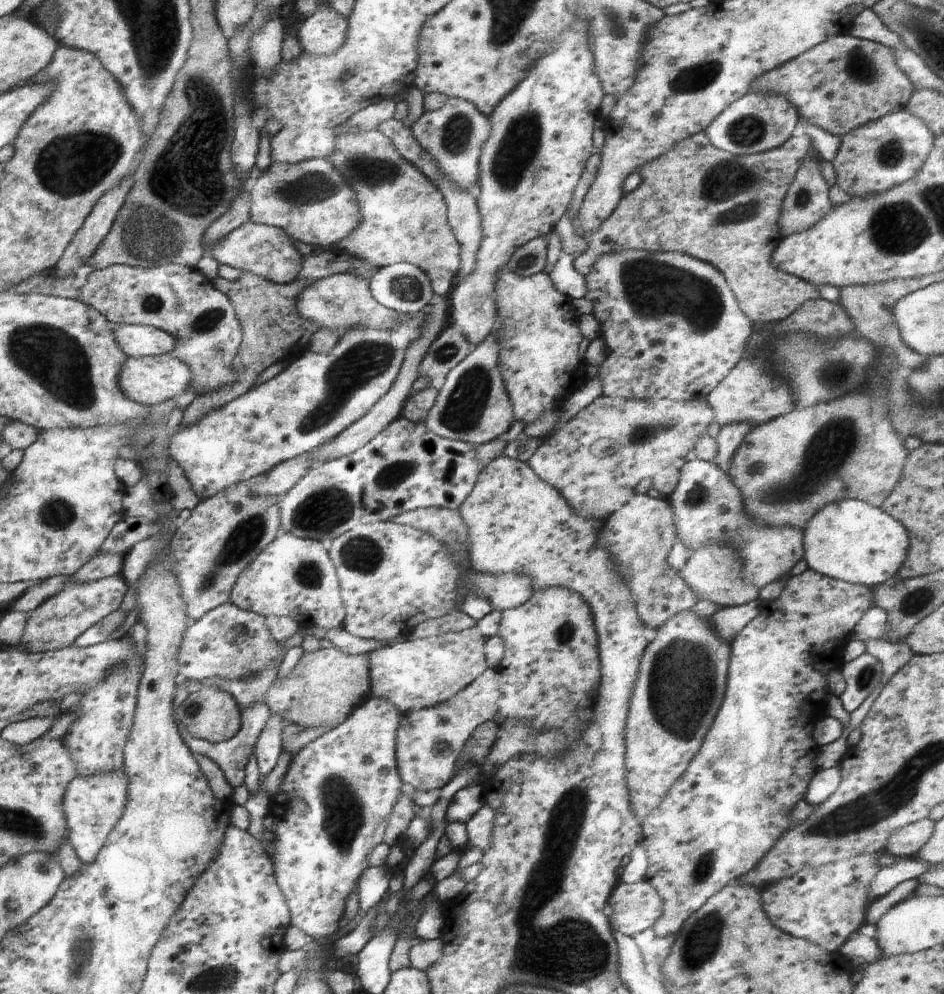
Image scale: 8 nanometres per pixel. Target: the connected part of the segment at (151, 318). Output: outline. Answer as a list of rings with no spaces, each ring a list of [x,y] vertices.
[[[169,263],[160,267],[141,268],[111,265],[94,269],[79,290],[79,301],[118,325],[150,325],[174,336],[175,358],[192,372],[190,390],[212,394],[224,384],[236,380],[234,358],[242,341],[242,330],[230,300],[216,290],[213,282],[200,270]]]

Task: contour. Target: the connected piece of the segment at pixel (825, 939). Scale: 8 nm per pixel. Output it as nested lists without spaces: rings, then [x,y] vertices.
[[[878,853],[827,863],[811,868],[805,865],[788,877],[771,881],[761,890],[764,912],[772,924],[797,939],[813,942],[829,953],[839,948],[866,922],[870,884],[878,872]]]

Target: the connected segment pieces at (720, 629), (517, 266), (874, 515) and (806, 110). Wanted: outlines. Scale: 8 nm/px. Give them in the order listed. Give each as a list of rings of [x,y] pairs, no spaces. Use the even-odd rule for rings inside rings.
[[[756,600],[748,605],[721,608],[711,617],[710,624],[720,637],[734,638],[748,622],[756,618],[760,603],[760,600]]]
[[[534,238],[518,246],[508,262],[507,269],[520,276],[534,276],[547,269],[547,242]]]
[[[842,500],[820,510],[803,530],[804,557],[808,567],[825,575],[874,590],[887,582],[906,561],[910,540],[900,522],[866,502]]]
[[[850,34],[826,38],[798,58],[756,78],[749,92],[784,96],[796,106],[799,119],[843,137],[848,131],[906,108],[913,91],[910,79],[896,64],[895,52],[882,43]]]

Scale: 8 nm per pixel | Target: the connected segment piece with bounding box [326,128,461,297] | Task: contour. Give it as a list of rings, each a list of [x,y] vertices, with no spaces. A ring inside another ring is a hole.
[[[379,129],[354,130],[350,133],[336,134],[336,149],[328,158],[346,183],[356,190],[356,202],[360,206],[360,226],[347,238],[338,242],[338,248],[352,257],[366,260],[376,269],[398,262],[410,262],[422,268],[422,273],[430,278],[432,290],[437,297],[449,297],[461,268],[460,244],[448,224],[447,205],[439,188],[406,160],[392,144],[392,140]]]

